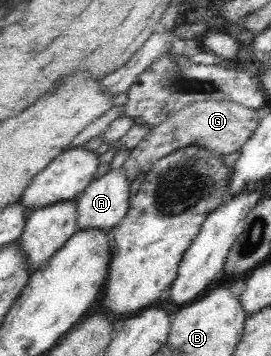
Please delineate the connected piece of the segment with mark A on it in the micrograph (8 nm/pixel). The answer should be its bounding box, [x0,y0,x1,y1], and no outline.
[77,168,130,230]

